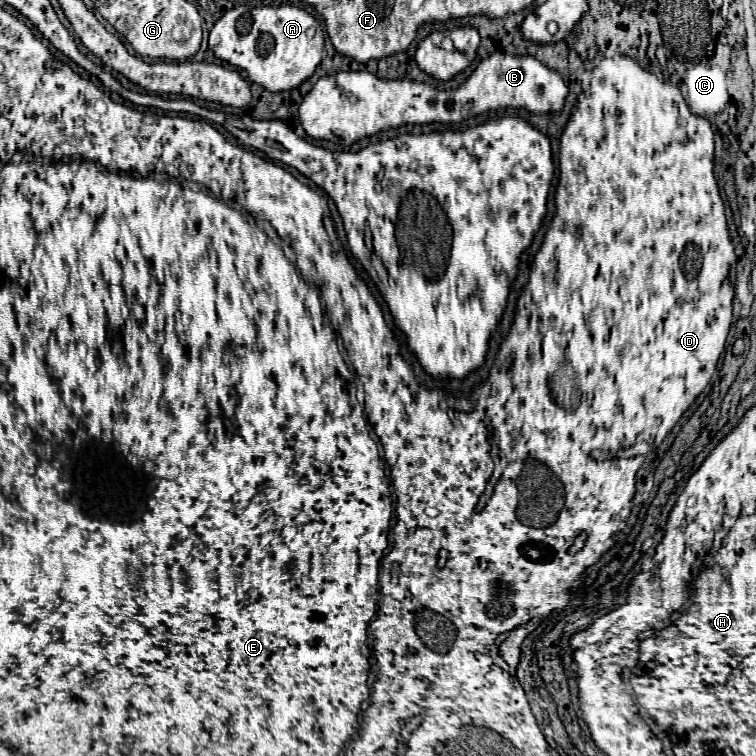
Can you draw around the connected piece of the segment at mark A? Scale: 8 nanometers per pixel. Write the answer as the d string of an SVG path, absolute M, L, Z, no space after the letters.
M282 3L278 7L254 7L254 17L248 7L238 5L228 9L210 29L210 49L222 61L244 69L250 81L268 91L296 89L308 79L325 55L325 32L316 17L302 7Z

